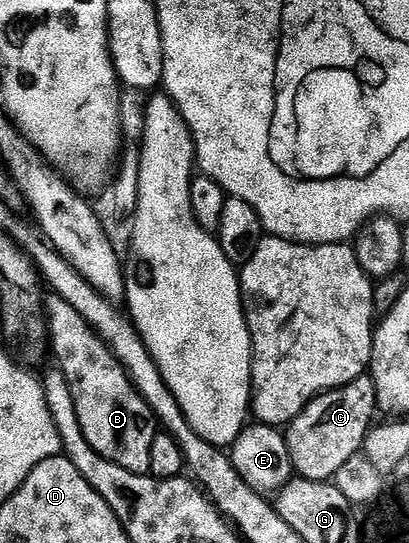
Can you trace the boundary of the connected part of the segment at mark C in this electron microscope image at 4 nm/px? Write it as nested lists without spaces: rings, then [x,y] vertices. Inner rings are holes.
[[[369,375],[360,376],[339,389],[319,393],[306,404],[304,411],[300,411],[298,418],[290,422],[284,433],[293,472],[304,480],[329,482],[334,479],[340,469],[363,448],[365,437],[375,424],[377,407],[376,387]]]

